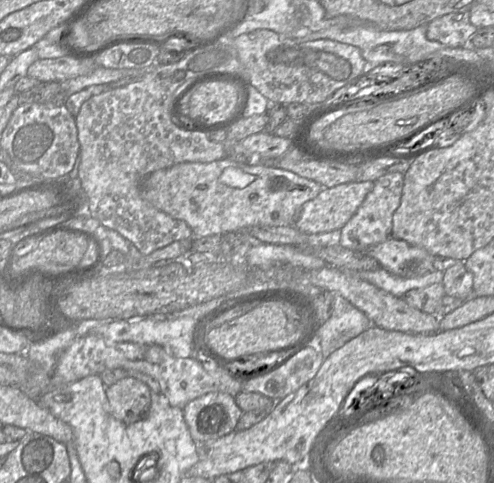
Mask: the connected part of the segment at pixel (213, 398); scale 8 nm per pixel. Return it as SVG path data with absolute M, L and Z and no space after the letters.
M209 392L188 402L183 413L192 438L205 442L234 431L243 411L230 394Z

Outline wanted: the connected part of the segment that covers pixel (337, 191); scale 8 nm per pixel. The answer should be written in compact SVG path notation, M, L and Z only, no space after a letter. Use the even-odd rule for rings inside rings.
M355 181L324 188L314 199L303 204L294 226L306 234L340 230L355 214L373 186L372 181Z

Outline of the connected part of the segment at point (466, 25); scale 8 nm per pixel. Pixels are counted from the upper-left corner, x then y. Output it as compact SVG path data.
M455 11L427 24L426 37L448 47L468 45L476 27L471 24L469 11Z

